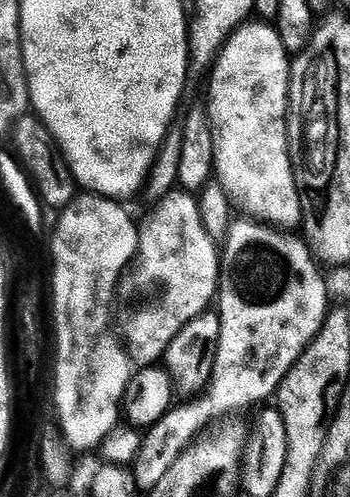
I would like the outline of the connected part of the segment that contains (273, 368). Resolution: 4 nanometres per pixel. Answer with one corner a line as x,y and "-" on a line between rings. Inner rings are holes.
241,220
231,224
220,257
220,280
216,294
216,312
222,318
220,343
208,390
198,397
202,405
206,405
206,417
202,417
202,413
194,413
194,425
201,425
202,428
225,415
244,411
240,409
248,405
256,405
269,397
271,400
288,371
314,342
314,336
322,330
328,312
326,281
321,273
323,270
319,262
314,260
305,240
298,235
283,235
267,226

